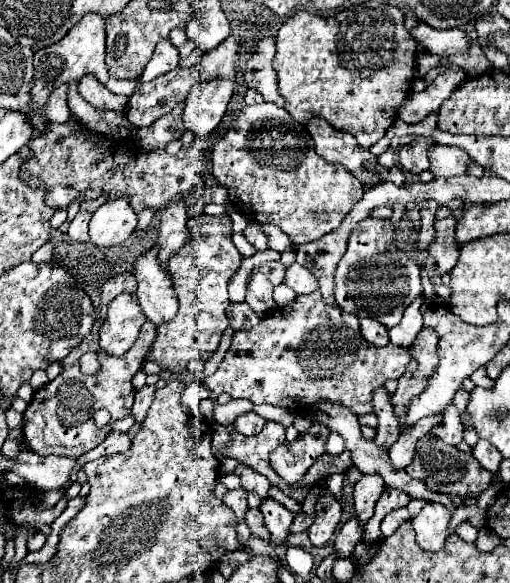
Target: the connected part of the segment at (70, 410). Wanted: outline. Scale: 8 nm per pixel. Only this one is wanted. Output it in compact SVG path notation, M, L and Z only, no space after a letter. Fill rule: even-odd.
M121 273L117 277L113 277L111 281L107 281L102 286L101 310L98 311L99 317L95 321L95 327L89 331L89 335L61 361L61 375L55 377L53 381L49 381L47 385L43 385L39 391L35 391L27 411L23 413L23 437L27 443L27 449L39 453L39 455L57 455L57 453L67 453L67 451L89 451L93 447L97 447L107 435L109 435L109 427L99 429L93 419L91 413L99 407L107 409L111 415L111 423L117 419L123 419L131 413L131 403L133 403L133 395L135 389L131 385L131 377L133 373L141 367L143 357L147 353L147 347L151 347L151 343L155 341L155 327L153 323L145 321L137 341L133 343L133 347L121 355L121 357L109 357L103 351L99 351L99 325L102 325L106 317L106 311L109 303L121 293L135 294L137 289L136 278L133 273ZM87 351L95 351L97 359L99 359L99 371L95 375L83 375L79 369L79 357Z

